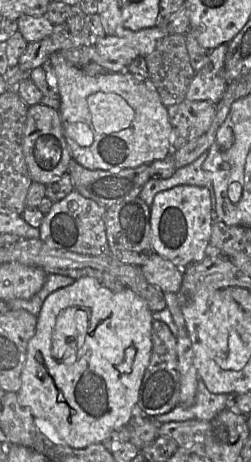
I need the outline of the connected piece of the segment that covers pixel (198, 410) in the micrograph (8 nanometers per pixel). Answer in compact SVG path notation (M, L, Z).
M197 372L197 394L195 403L190 407L176 406L168 413L150 417L159 423L181 422L188 420L211 421L226 408L228 394L211 393Z

